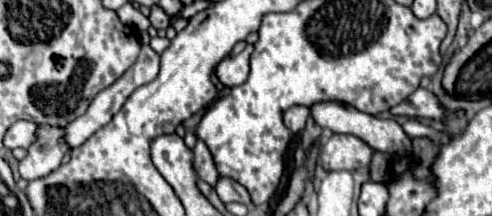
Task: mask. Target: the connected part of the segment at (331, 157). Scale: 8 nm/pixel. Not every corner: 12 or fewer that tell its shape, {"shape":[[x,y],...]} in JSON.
{"shape":[[334,133],[318,161],[326,171],[368,167],[374,151],[354,135]]}

